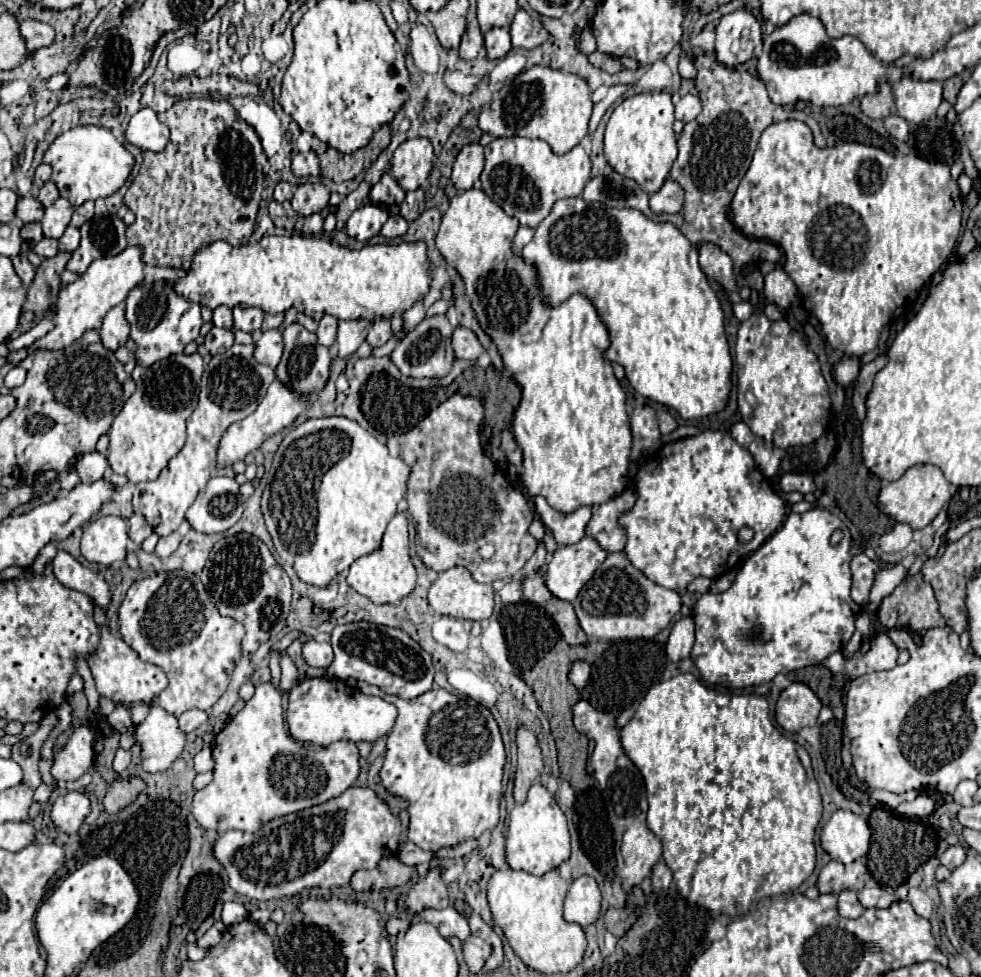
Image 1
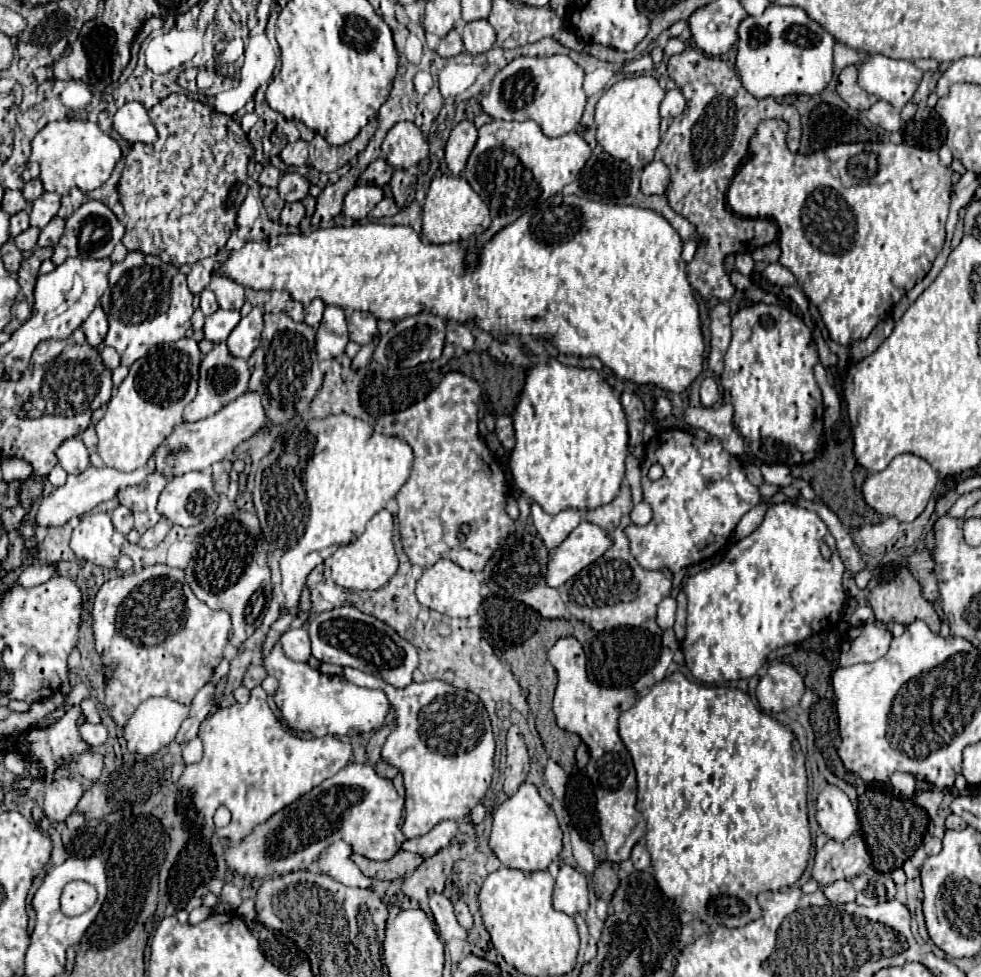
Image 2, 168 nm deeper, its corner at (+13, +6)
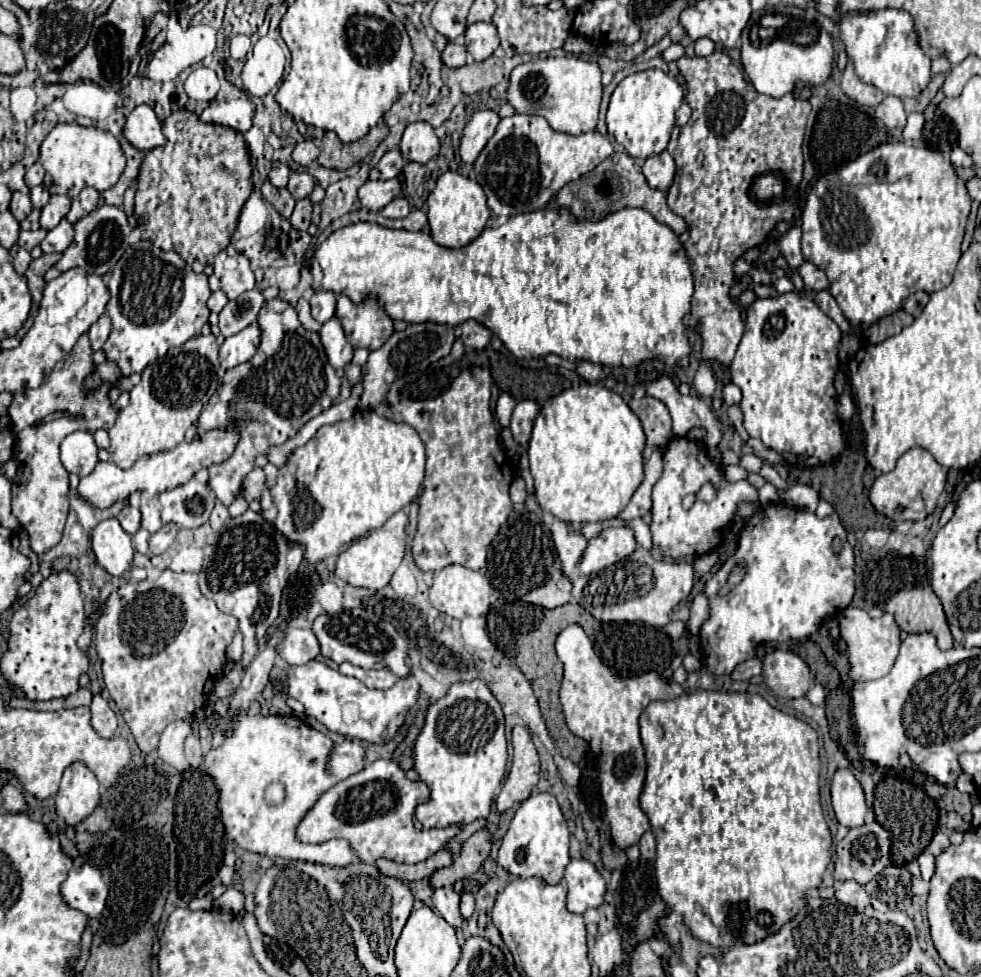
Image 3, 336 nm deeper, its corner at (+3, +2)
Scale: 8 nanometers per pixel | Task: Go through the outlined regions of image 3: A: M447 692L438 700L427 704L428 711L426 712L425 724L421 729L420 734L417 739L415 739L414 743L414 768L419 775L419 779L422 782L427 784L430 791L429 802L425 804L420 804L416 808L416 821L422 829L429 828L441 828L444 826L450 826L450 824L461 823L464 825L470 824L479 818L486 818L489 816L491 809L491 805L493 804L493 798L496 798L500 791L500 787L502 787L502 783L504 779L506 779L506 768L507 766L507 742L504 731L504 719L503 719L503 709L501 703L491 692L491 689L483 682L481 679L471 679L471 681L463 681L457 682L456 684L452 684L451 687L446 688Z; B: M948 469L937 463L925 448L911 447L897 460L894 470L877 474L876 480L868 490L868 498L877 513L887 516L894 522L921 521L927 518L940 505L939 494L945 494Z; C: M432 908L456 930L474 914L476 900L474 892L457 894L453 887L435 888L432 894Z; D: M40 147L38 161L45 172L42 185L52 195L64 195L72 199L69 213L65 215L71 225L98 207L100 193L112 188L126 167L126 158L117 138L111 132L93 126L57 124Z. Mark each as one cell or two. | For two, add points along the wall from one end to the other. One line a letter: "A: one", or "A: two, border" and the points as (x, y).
A: one
B: one
C: two, border (460, 895), (459, 912), (464, 920)
D: two, border (100, 192), (94, 187), (86, 186), (72, 199)

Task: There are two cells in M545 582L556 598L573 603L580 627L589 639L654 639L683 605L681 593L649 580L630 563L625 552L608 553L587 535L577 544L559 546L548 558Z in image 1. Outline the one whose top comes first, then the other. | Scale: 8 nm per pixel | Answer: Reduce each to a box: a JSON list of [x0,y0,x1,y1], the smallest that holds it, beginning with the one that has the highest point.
[[545,535,608,603],[573,551,681,641]]

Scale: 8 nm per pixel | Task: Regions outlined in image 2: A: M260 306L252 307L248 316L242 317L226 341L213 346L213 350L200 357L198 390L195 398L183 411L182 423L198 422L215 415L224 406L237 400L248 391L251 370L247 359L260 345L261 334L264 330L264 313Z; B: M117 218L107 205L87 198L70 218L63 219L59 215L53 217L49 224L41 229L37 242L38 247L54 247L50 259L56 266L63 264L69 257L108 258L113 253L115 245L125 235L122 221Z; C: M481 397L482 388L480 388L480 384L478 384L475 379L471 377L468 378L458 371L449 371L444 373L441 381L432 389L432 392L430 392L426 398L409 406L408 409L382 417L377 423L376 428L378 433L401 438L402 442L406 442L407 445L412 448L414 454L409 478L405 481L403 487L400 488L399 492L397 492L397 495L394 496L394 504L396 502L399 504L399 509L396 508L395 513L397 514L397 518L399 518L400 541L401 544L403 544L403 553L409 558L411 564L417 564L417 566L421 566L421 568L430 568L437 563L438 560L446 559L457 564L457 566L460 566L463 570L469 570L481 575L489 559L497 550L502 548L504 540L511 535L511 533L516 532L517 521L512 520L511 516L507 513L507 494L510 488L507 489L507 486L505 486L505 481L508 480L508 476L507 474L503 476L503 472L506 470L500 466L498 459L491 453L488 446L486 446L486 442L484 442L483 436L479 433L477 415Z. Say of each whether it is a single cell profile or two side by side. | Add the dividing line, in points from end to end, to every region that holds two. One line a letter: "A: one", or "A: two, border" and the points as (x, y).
A: two, border (226, 341), (228, 349), (234, 355), (246, 359)
B: two, border (66, 219), (64, 231), (54, 247)
C: one

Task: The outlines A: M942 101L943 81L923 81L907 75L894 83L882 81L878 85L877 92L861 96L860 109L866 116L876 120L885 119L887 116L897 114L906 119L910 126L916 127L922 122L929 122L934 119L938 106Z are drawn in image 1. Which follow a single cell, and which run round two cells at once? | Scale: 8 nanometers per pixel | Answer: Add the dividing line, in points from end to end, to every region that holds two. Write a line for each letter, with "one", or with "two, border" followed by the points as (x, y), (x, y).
A: two, border (891, 83), (893, 98), (896, 113)

